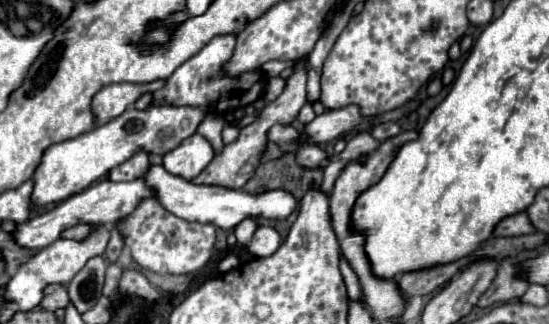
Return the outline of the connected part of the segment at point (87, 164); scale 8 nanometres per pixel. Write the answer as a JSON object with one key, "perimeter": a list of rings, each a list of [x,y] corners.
{"perimeter":[[[128,106],[122,116],[112,118],[92,132],[50,146],[34,172],[34,190],[30,202],[34,206],[64,202],[66,198],[86,190],[92,182],[100,180],[112,168],[126,162],[138,150],[144,150],[148,154],[166,154],[186,138],[194,136],[208,114],[210,110],[206,106],[152,106],[146,110]]]}

